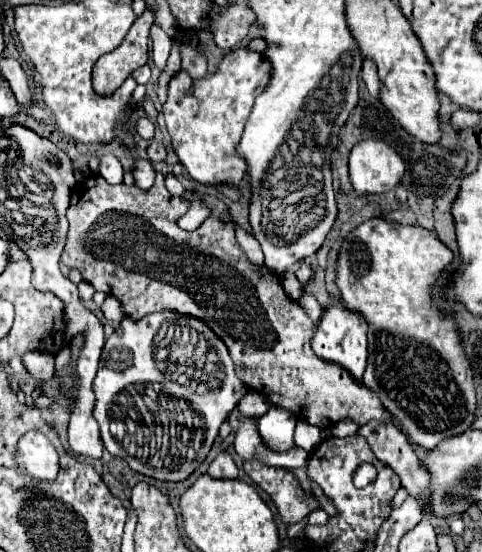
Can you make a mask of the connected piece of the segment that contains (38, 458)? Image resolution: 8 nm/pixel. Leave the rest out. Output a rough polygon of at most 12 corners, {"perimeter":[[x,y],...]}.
{"perimeter":[[44,434],[19,440],[17,470],[57,476],[59,456]]}

